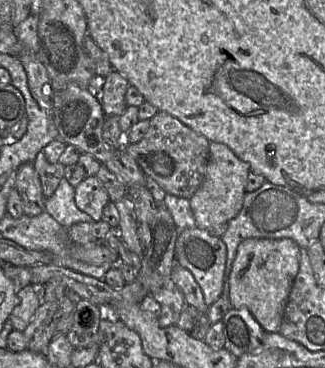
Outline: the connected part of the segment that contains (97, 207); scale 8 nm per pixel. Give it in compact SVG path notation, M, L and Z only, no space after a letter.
M96 176L88 177L83 179L74 189L76 206L92 217L95 222L102 221L103 209L110 199L100 180Z

